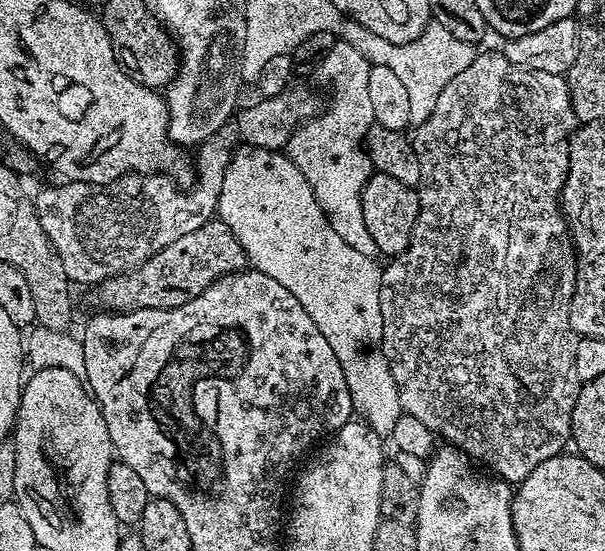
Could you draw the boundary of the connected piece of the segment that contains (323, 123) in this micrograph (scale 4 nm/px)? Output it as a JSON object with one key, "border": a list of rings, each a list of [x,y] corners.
{"border":[[[338,40],[327,52],[327,56],[321,62],[319,73],[325,82],[329,82],[329,90],[333,95],[329,98],[329,107],[318,118],[313,118],[305,127],[294,129],[287,143],[288,161],[294,162],[303,172],[307,184],[311,184],[311,192],[319,204],[319,208],[329,218],[329,223],[339,232],[342,240],[347,240],[355,252],[363,256],[373,258],[377,254],[375,240],[371,240],[371,232],[367,232],[367,224],[363,224],[363,200],[361,193],[367,184],[367,180],[374,174],[373,161],[369,159],[369,151],[365,149],[365,135],[374,125],[371,112],[371,88],[367,88],[367,76],[370,63],[359,52],[359,48],[351,48],[349,42]]]}

